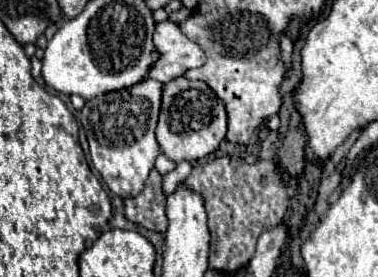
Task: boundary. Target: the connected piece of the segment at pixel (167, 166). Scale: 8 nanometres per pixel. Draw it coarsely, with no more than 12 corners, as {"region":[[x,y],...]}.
{"region":[[159,154],[155,168],[167,176],[177,168],[177,162]]}

